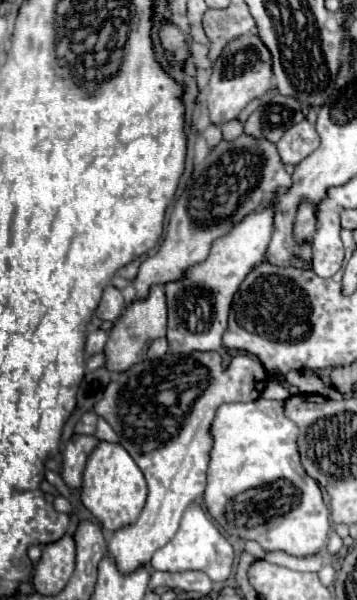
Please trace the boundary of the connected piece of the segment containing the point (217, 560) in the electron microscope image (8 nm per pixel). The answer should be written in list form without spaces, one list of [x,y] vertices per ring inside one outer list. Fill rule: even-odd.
[[[191,504],[179,524],[179,530],[175,538],[155,552],[151,558],[151,568],[161,572],[185,572],[185,570],[201,570],[205,572],[213,582],[225,582],[233,568],[233,548],[227,542],[227,538],[217,530],[211,516],[205,512],[205,508]]]

